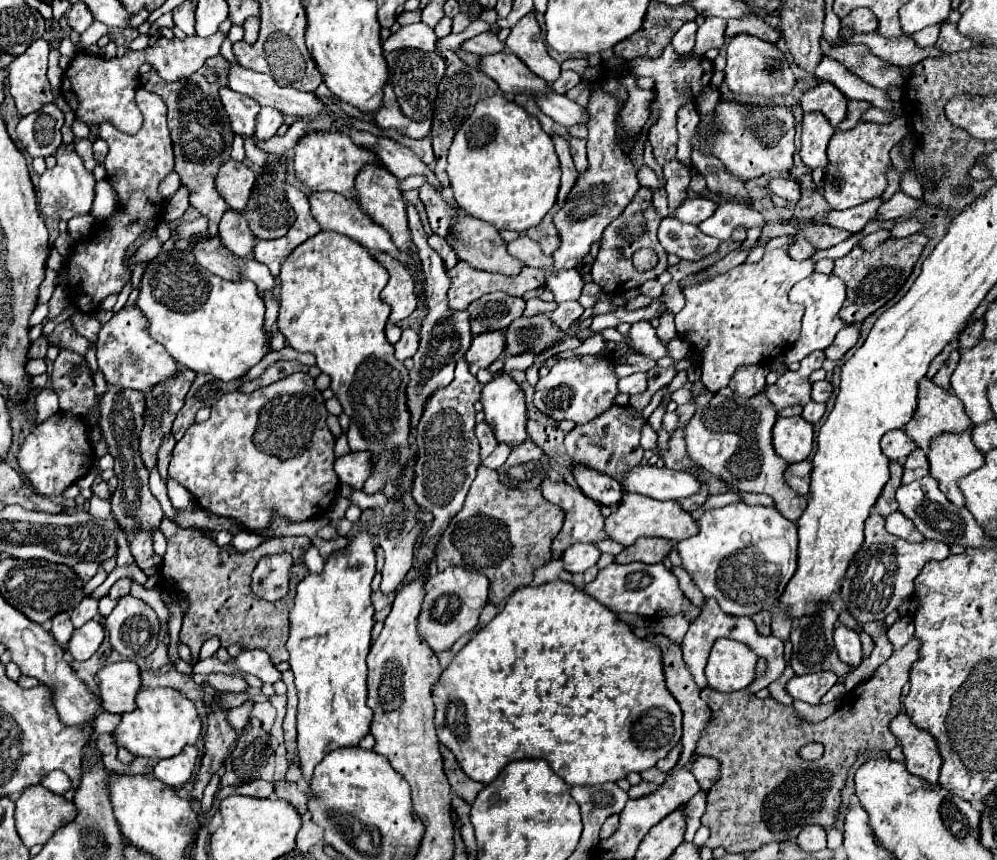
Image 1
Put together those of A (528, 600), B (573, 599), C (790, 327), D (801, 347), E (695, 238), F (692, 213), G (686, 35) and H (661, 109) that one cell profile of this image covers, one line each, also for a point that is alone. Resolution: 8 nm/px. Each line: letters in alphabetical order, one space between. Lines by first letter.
A B
C
D
E
F
G
H

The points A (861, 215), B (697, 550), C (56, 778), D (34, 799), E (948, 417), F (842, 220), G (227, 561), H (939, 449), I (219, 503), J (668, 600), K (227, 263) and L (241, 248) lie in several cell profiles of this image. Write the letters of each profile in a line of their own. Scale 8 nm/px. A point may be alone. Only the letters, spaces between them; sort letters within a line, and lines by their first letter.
A F
B
C
D
E
G
H
I
J
K
L

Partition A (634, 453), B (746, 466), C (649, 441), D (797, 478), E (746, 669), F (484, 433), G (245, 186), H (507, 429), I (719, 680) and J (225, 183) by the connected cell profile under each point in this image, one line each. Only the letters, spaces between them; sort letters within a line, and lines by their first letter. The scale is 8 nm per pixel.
A
B
C
D
E I
F
G J
H

